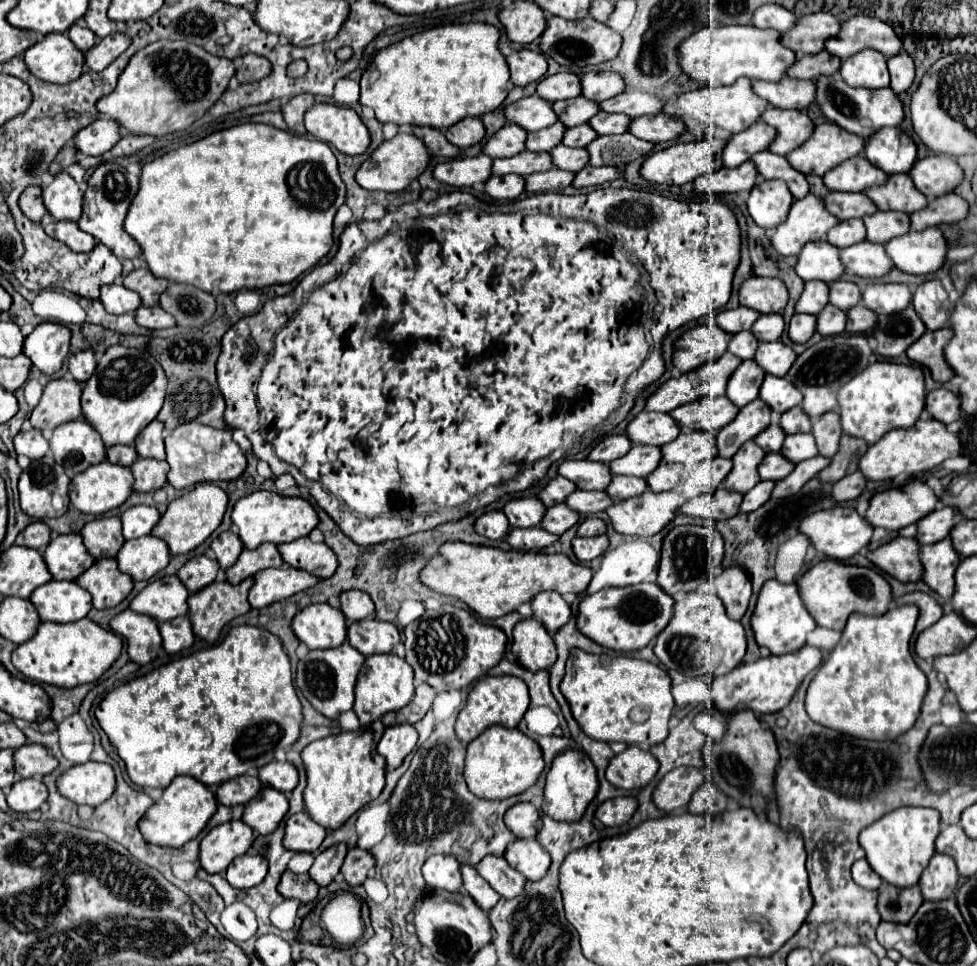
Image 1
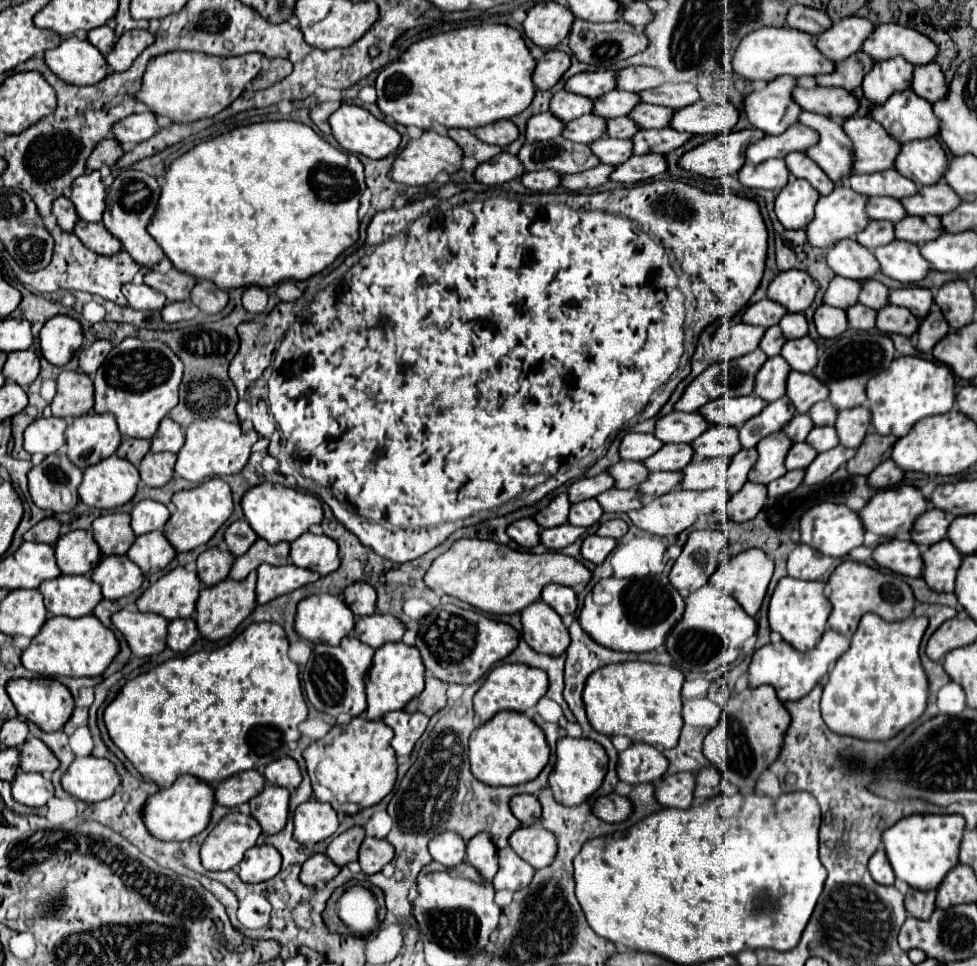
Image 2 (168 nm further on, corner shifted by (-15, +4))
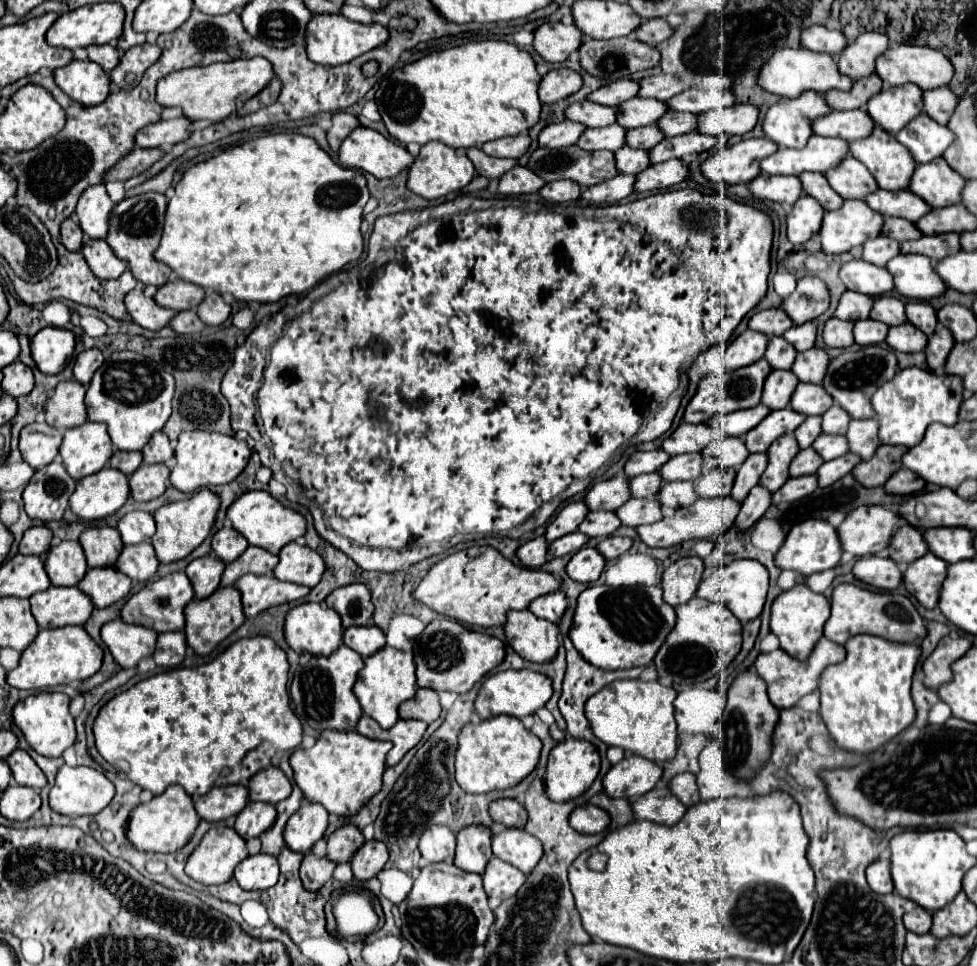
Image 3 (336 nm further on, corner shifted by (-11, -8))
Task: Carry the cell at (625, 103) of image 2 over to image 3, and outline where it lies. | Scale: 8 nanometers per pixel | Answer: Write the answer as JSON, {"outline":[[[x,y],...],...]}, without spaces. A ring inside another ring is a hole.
{"outline":[[[632,98],[626,100],[622,106],[618,106],[620,116],[616,116],[616,122],[622,128],[640,128],[640,126],[650,126],[654,124],[664,112],[668,110],[668,106],[660,100],[652,100],[652,98]]]}

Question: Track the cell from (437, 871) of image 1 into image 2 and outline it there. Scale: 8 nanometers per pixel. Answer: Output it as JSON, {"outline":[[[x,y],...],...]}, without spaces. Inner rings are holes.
{"outline":[[[442,832],[428,842],[428,852],[436,862],[452,868],[466,858],[466,842],[456,832]]]}

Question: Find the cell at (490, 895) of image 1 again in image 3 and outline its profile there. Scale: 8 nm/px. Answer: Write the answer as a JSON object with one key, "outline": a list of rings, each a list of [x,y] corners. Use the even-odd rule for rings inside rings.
{"outline":[[[466,826],[456,834],[458,846],[456,846],[456,858],[454,864],[466,872],[484,874],[484,868],[490,860],[488,852],[492,844],[492,834],[486,826]]]}

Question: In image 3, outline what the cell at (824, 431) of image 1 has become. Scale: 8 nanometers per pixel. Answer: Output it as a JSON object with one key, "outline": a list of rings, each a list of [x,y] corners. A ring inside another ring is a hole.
{"outline":[[[876,418],[850,420],[846,438],[848,438],[848,446],[852,454],[858,454],[862,460],[870,460],[880,444]]]}

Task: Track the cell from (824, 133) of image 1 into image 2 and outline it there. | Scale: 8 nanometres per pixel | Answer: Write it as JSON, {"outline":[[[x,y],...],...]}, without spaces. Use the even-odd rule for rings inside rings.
{"outline":[[[852,116],[844,122],[844,132],[856,150],[854,174],[872,174],[894,168],[902,146],[900,142],[892,140],[874,118]]]}

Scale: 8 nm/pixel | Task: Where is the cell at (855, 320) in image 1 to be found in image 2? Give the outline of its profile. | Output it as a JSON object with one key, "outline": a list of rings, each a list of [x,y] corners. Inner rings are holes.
{"outline":[[[886,306],[878,312],[876,318],[876,328],[882,330],[884,334],[902,334],[902,336],[914,336],[918,332],[920,320],[906,308],[900,306]]]}

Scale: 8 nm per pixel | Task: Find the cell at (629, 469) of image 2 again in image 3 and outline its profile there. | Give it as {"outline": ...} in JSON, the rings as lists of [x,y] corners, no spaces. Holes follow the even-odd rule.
{"outline":[[[658,472],[640,474],[630,478],[630,492],[634,498],[654,498],[662,486],[662,478]]]}

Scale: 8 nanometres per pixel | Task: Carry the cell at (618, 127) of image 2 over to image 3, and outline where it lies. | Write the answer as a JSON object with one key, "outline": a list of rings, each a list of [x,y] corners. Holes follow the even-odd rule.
{"outline":[[[644,126],[644,128],[636,128],[636,130],[628,130],[626,136],[626,146],[630,148],[640,148],[640,150],[650,150],[654,144],[658,144],[662,140],[662,132],[658,128],[652,126]]]}

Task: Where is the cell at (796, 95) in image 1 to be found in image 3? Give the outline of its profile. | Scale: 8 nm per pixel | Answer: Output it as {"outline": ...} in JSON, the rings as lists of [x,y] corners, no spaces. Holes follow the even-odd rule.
{"outline":[[[832,110],[826,116],[812,120],[812,130],[818,136],[842,138],[846,142],[866,138],[874,128],[874,120],[866,110]]]}

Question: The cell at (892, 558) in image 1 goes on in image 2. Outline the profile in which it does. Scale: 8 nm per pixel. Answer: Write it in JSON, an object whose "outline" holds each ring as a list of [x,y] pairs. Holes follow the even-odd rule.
{"outline":[[[886,540],[878,544],[872,552],[872,558],[878,566],[888,568],[896,574],[916,578],[922,574],[922,556],[916,544],[902,540]]]}

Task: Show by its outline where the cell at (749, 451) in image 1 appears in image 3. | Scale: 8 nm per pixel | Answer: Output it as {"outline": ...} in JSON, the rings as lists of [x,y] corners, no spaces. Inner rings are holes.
{"outline":[[[784,434],[778,440],[774,440],[768,448],[768,466],[764,474],[760,476],[760,486],[768,488],[770,492],[776,492],[790,476],[788,476],[788,464],[798,452],[798,442],[794,434]]]}

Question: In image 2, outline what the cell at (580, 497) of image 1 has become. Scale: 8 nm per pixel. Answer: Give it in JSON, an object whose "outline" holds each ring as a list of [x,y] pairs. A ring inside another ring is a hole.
{"outline":[[[612,488],[604,494],[600,494],[596,498],[602,508],[606,512],[630,512],[630,510],[638,510],[642,508],[642,502],[640,502],[640,492],[638,488],[632,488],[632,490],[618,490],[618,488]]]}

